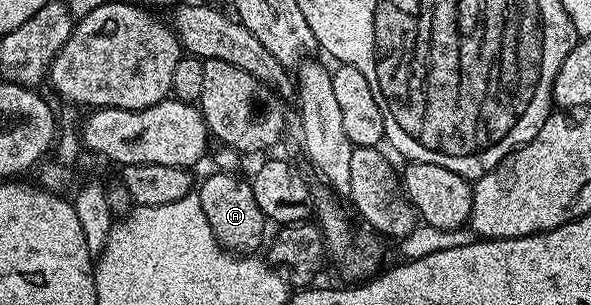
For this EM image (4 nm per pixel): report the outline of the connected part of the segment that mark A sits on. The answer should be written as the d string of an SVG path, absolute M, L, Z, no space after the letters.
M211 172L205 182L196 186L195 192L199 203L203 203L203 215L207 215L211 231L217 244L227 251L239 255L252 254L261 245L261 236L265 233L267 218L259 211L255 200L255 191L248 180L236 173Z

